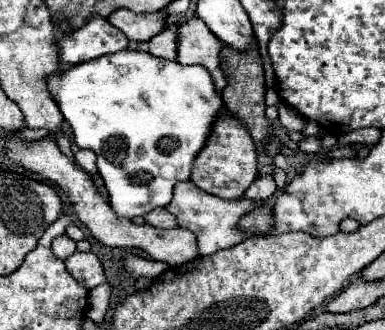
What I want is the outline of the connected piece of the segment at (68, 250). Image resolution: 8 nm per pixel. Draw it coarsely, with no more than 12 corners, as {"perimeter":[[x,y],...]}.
{"perimeter":[[67,234],[53,240],[51,250],[65,260],[75,252],[75,242]]}

